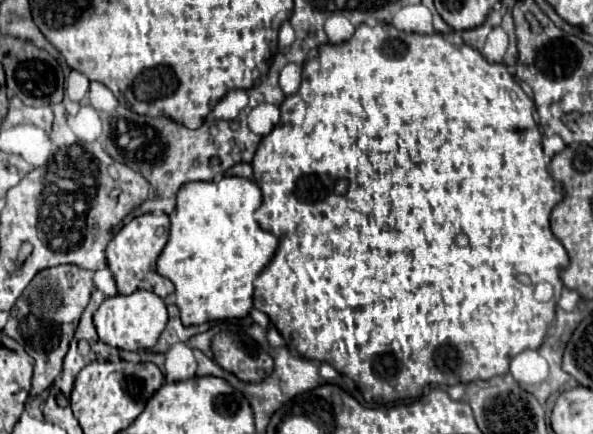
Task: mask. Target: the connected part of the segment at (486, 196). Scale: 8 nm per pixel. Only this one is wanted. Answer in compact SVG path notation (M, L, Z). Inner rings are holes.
M361 24L355 34L351 36L351 40L347 40L345 44L325 44L325 46L319 46L319 56L317 58L311 58L305 66L303 66L303 82L301 82L301 88L297 94L293 96L287 96L281 104L281 122L273 128L273 132L269 136L265 136L255 152L255 158L253 158L253 174L255 174L255 182L257 186L261 188L263 192L263 204L261 208L255 212L255 218L259 222L259 226L263 230L269 230L273 232L277 238L279 238L279 248L273 256L273 260L269 262L269 266L259 274L259 278L255 280L255 296L253 296L253 304L257 310L265 312L273 326L281 332L281 336L285 338L287 346L297 350L301 356L309 358L309 360L317 360L317 362L329 362L337 372L349 376L355 380L357 388L361 390L363 398L367 402L395 402L395 400L411 400L411 398L417 398L421 396L421 390L423 386L427 384L443 384L443 386L451 386L451 384L457 384L457 382L463 382L463 384L469 384L469 382L475 382L475 380L489 380L493 376L503 376L509 372L509 362L513 360L513 356L517 356L519 352L523 350L535 350L541 346L545 334L547 334L547 328L551 324L551 320L555 318L555 304L559 300L559 294L563 290L563 282L561 282L561 270L565 270L569 266L569 256L563 248L563 244L553 236L551 228L549 228L549 216L551 216L551 210L555 204L561 202L563 198L563 186L559 182L555 182L551 176L549 176L549 158L543 154L541 150L541 134L539 134L539 128L537 128L537 122L533 120L533 100L523 92L523 88L515 82L515 78L509 74L507 66L505 64L493 64L493 62L487 62L481 52L477 52L475 48L467 46L467 44L461 44L461 46L455 46L455 44L449 44L441 34L409 34L409 32L401 32L389 24L377 24L377 26L367 26L367 24ZM297 104L305 104L307 106L307 114L303 120L299 122L291 122L291 110L297 106ZM337 178L347 178L351 182L351 188L345 196L337 196L333 192L333 184Z

